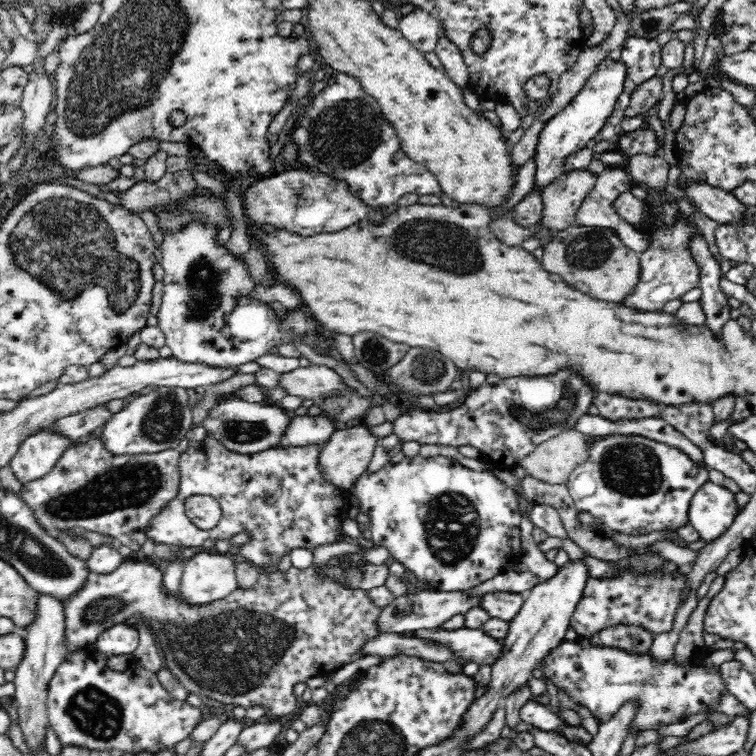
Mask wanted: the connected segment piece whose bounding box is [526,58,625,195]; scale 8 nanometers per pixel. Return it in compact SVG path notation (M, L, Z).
M604 59L578 95L561 112L546 121L545 126L540 130L532 158L534 183L526 195L540 195L544 189L556 184L560 178L564 178L569 173L570 156L586 148L590 140L597 139L607 118L617 108L617 98L623 91L624 72L624 66L620 61Z

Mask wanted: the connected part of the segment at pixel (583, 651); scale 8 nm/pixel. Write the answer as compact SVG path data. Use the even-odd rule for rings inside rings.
M582 642L562 643L543 663L543 678L552 680L556 688L562 688L580 705L583 705L606 720L610 714L617 712L622 700L639 696L640 714L636 717L636 726L656 730L661 725L675 723L684 711L698 713L712 698L716 698L724 685L715 669L692 668L692 662L678 667L674 662L666 666L655 666L650 656L626 656L616 650L599 650Z

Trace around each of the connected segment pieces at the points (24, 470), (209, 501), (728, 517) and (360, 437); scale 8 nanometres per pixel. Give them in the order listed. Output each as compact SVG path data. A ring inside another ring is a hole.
M55 423L42 426L20 442L9 465L21 483L40 478L48 474L62 455L79 441L64 434Z
M196 494L188 496L186 500L186 516L194 522L196 528L210 530L221 519L220 503L210 494Z
M708 479L692 494L687 517L699 538L711 541L727 531L738 513L735 494Z
M362 423L355 427L336 428L328 440L320 444L316 456L316 471L338 489L350 489L354 480L367 470L375 445L379 440Z

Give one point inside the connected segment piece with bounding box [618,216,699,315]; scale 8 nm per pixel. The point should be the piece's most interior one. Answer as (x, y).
(667, 272)

